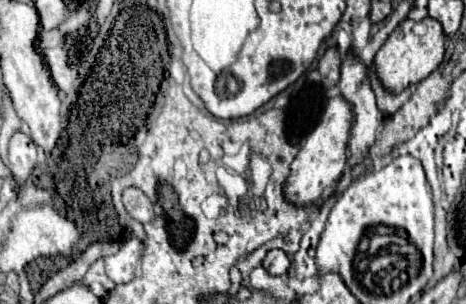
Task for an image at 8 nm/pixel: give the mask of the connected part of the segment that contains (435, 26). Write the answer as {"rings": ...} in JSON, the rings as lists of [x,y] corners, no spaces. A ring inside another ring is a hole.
{"rings":[[[424,18],[426,32],[422,36],[414,34],[414,24],[416,24],[414,20],[400,22],[398,28],[388,36],[386,44],[378,50],[376,60],[374,60],[376,72],[382,80],[382,84],[392,92],[400,92],[402,88],[406,88],[410,84],[418,84],[426,76],[430,76],[430,72],[434,72],[434,68],[438,68],[438,64],[442,62],[442,56],[446,52],[446,34],[442,32],[442,24],[438,24],[438,20]]]}

